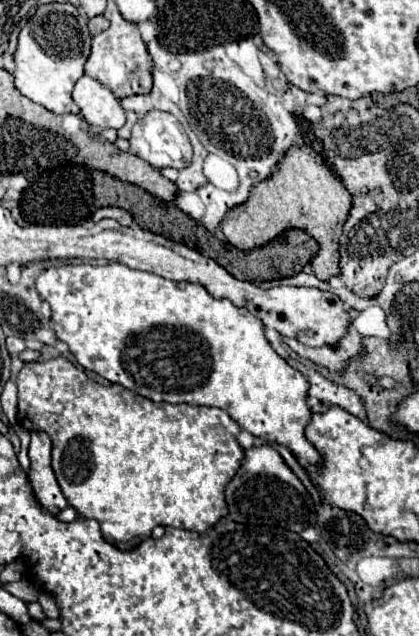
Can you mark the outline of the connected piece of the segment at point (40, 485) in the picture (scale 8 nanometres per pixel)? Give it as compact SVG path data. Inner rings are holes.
M31 432L29 460L31 460L29 468L31 486L41 506L53 514L67 508L67 500L51 468L51 438L45 432Z

